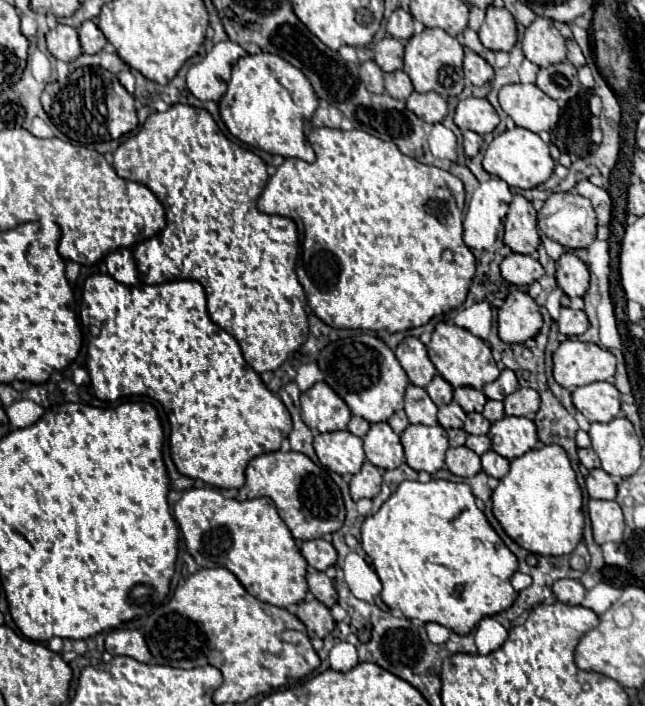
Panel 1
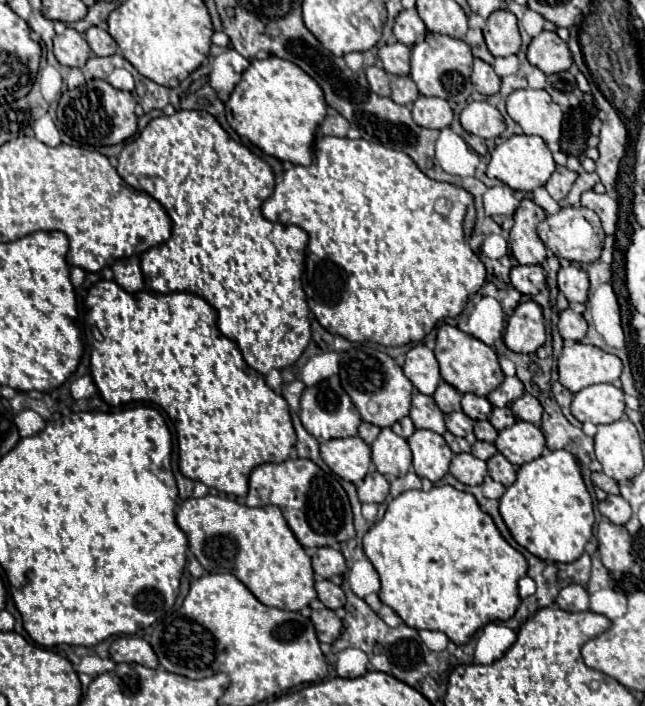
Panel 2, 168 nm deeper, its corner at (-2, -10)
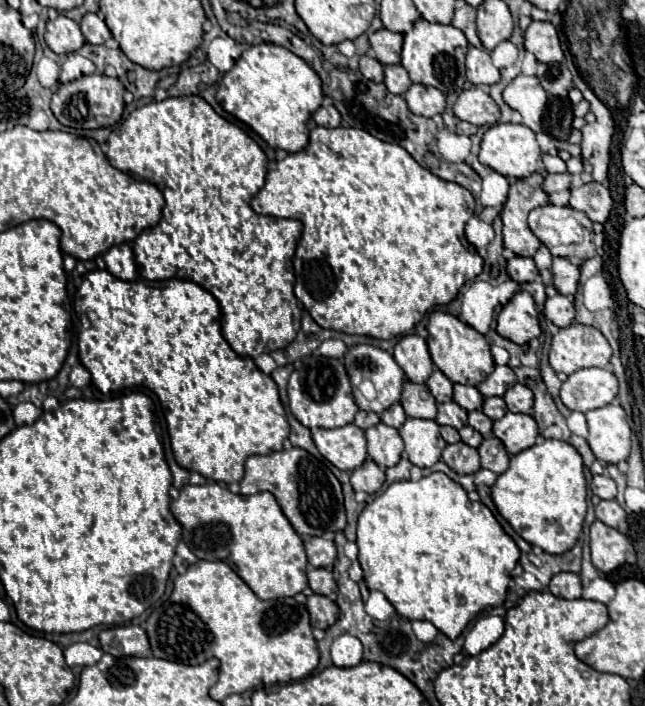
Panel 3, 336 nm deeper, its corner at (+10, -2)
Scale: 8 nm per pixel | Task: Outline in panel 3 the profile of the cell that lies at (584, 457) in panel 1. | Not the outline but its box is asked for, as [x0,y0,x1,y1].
[592,474,616,500]

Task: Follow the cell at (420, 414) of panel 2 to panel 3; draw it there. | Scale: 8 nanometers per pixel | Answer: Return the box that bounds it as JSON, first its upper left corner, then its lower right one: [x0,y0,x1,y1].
[400,382,436,418]

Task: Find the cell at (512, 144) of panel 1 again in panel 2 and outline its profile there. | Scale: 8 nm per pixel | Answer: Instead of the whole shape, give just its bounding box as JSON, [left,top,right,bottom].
[486,134,556,192]

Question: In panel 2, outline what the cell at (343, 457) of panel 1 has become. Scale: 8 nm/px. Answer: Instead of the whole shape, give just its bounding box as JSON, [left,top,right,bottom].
[320,436,370,482]

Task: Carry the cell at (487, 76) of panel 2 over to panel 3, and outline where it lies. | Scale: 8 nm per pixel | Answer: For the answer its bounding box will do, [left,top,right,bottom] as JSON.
[466,48,500,86]

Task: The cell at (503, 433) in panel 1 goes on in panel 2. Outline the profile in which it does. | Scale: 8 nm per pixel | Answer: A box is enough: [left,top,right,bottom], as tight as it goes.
[494,420,544,466]

